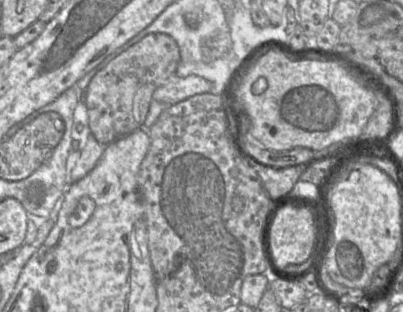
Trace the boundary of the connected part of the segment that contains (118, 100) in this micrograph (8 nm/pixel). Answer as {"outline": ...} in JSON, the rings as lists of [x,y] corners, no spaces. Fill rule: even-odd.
{"outline":[[[151,33],[111,60],[90,80],[85,90],[89,128],[95,139],[108,145],[142,128],[158,86],[176,76],[181,61],[176,41],[164,33]]]}

